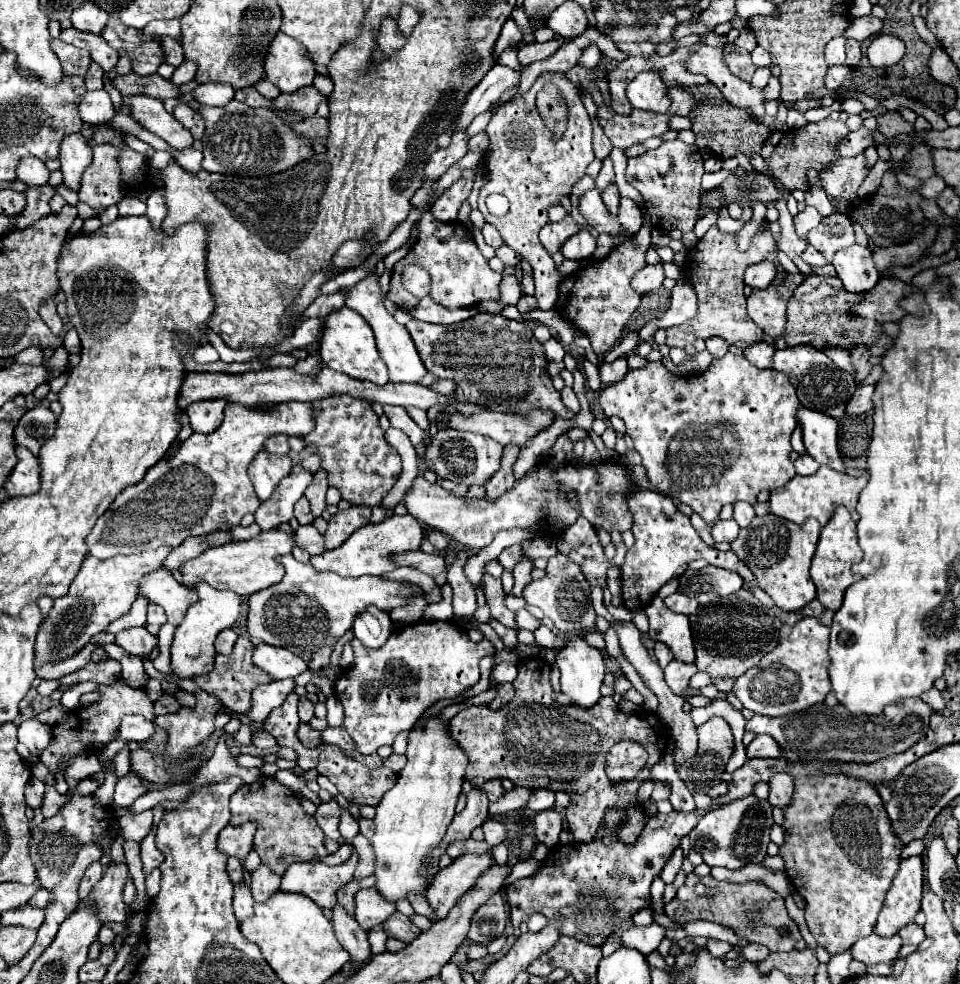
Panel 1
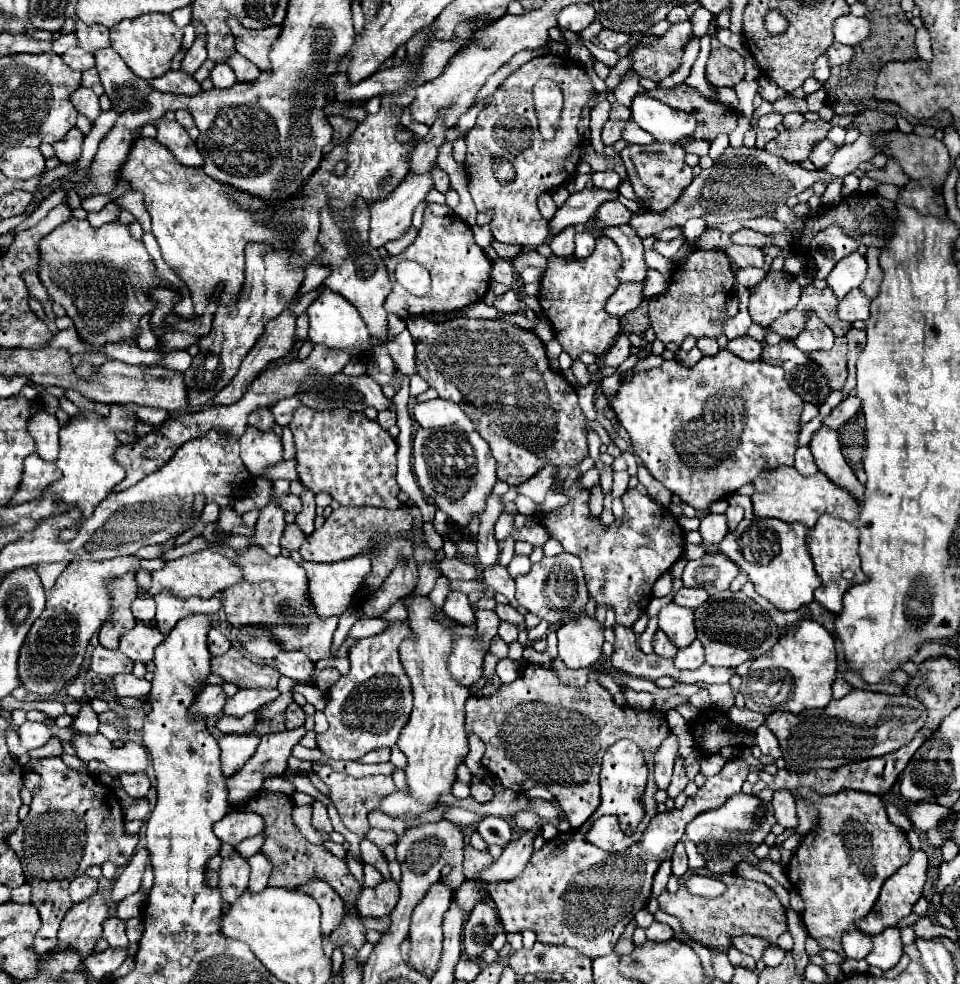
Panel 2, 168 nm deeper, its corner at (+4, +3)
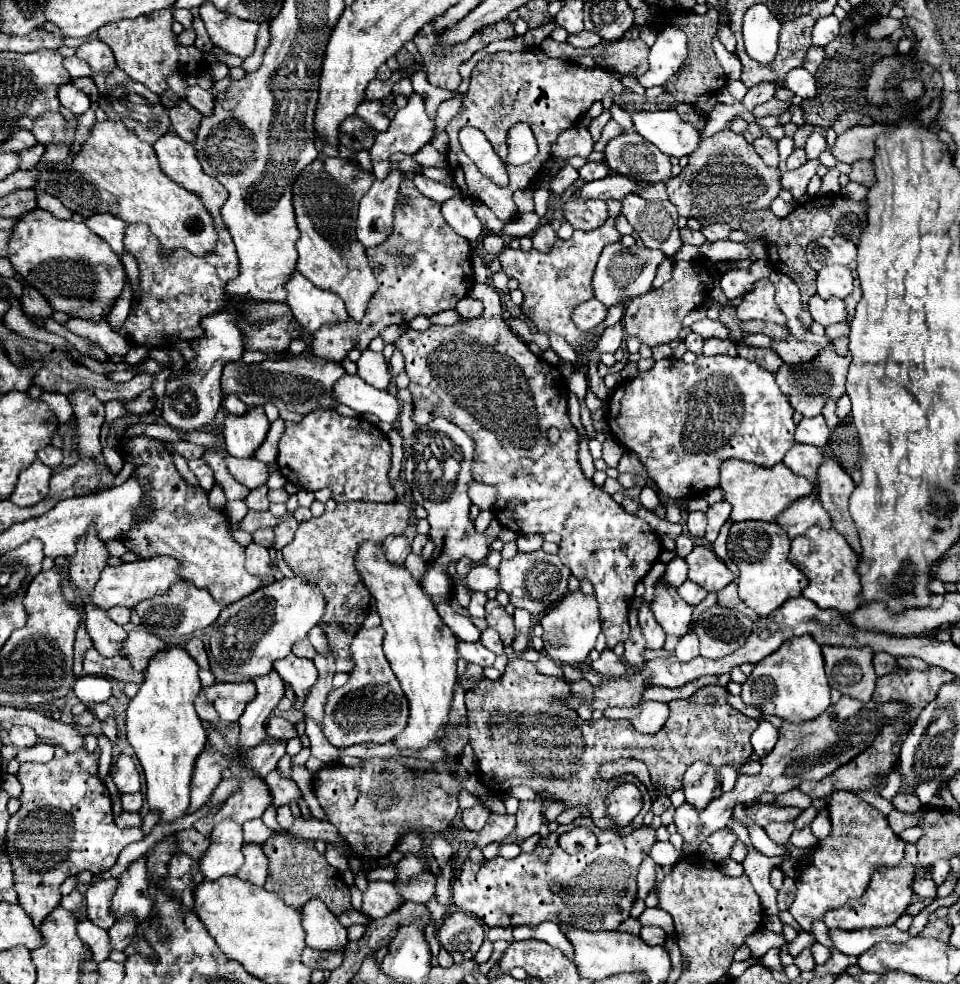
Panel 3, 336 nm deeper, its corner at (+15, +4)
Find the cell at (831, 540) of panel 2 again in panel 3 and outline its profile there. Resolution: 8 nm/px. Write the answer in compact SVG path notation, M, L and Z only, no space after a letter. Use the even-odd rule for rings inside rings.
M820 527L808 529L804 535L792 541L788 559L808 579L808 587L802 591L802 595L820 605L820 609L836 609L840 613L852 613L862 605L860 599L862 585L860 575L856 573L858 557L836 529L820 529Z

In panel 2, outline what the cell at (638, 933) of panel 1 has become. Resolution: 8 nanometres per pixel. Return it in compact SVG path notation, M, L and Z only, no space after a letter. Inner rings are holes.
M653 922L649 928L645 928L645 934L647 934L647 940L651 940L651 942L665 942L665 940L671 940L675 932L667 924Z

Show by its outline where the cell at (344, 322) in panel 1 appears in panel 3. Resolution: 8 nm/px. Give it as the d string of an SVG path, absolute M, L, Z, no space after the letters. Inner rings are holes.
M298 271L292 273L292 281L288 281L286 289L286 303L290 305L296 321L310 333L318 331L326 323L338 323L348 319L348 311L340 297L336 297L332 291L312 285Z

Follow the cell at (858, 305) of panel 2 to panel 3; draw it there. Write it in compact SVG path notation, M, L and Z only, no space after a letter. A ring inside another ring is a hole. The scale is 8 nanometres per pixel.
M818 295L810 297L810 313L812 313L812 319L816 323L820 323L822 327L828 327L832 323L840 323L840 321L846 321L846 307L844 307L844 301L842 299L820 299Z

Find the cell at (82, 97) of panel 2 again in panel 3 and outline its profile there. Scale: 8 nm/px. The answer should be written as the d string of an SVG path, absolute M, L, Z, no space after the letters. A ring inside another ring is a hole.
M66 83L66 85L60 87L58 99L60 99L60 103L62 103L66 109L70 109L70 111L76 113L76 115L86 113L86 109L90 107L90 99L88 99L78 87L74 87L72 83Z

